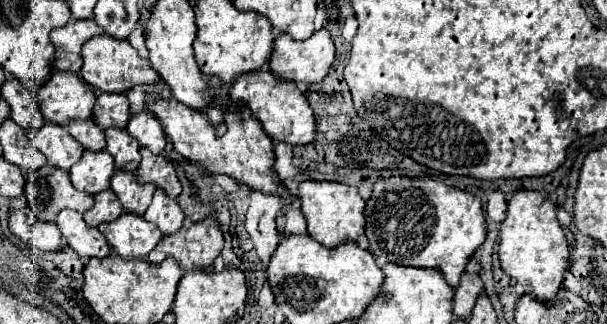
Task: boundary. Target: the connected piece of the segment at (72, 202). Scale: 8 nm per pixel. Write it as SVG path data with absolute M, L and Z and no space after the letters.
M45 165L29 177L25 193L39 223L55 223L57 213L63 209L87 213L93 207L93 197L75 191L69 175L51 165Z

